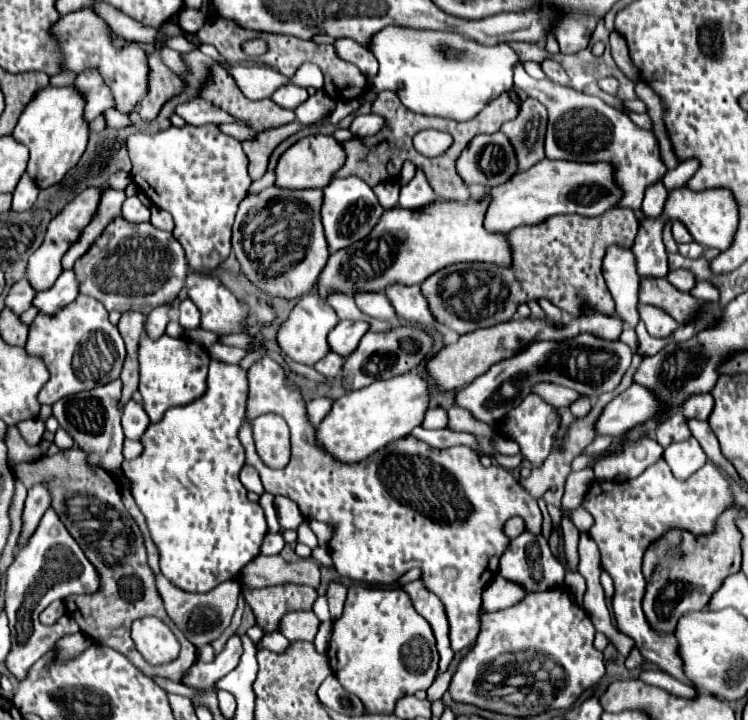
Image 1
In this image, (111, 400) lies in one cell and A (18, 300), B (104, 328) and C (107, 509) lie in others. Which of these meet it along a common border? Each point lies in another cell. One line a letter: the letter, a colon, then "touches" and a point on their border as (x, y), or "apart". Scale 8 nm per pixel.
A: apart
B: touches (85, 390)
C: touches (87, 463)

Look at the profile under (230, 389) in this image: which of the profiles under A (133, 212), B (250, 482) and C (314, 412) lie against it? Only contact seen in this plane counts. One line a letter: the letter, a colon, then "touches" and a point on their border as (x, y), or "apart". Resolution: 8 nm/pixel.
A: apart
B: touches (240, 480)
C: apart

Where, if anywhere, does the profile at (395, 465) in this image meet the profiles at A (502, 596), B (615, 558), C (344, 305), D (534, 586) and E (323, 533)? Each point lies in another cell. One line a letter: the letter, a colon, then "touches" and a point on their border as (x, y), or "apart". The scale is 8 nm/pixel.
A: touches (483, 590)
B: apart
C: apart
D: touches (501, 556)
E: touches (325, 524)

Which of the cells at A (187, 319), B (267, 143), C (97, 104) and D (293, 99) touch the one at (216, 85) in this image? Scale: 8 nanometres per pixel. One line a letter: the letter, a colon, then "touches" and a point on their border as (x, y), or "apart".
A: apart
B: touches (275, 127)
C: apart
D: touches (279, 105)

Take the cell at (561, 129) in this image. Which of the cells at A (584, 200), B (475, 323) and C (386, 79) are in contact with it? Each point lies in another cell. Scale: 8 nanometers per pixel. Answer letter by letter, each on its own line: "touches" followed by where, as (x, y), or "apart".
A: touches (593, 162)
B: touches (626, 207)
C: touches (513, 72)

